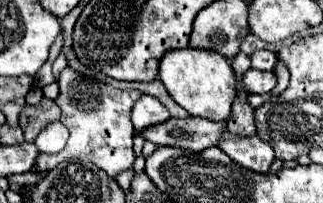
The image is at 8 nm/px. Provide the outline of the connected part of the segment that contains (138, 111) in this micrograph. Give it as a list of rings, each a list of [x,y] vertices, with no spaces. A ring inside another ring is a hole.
[[[142,95],[132,109],[132,125],[134,125],[134,153],[138,155],[142,151],[144,145],[144,129],[164,123],[168,121],[170,115],[166,111],[166,107],[162,107],[162,103],[158,103],[158,99],[150,97],[150,95]]]

